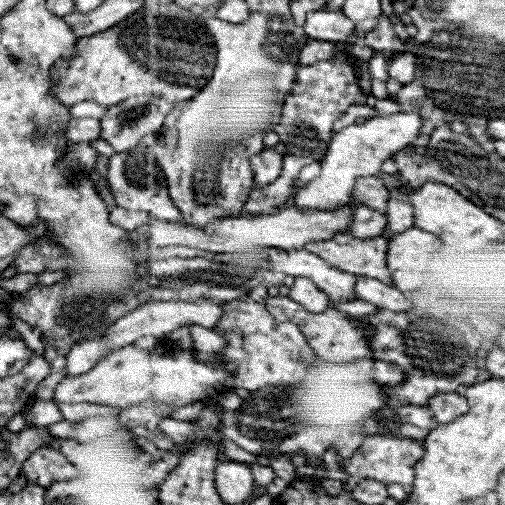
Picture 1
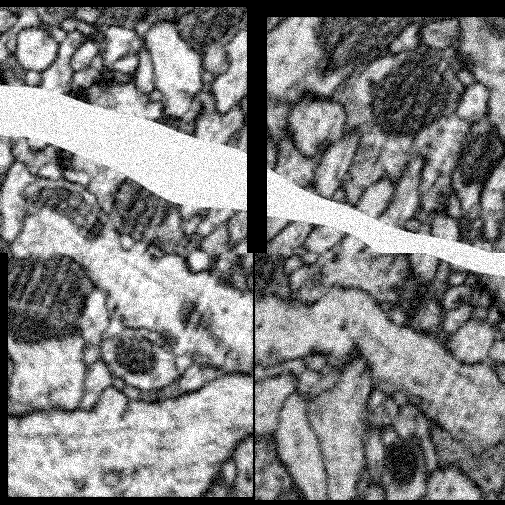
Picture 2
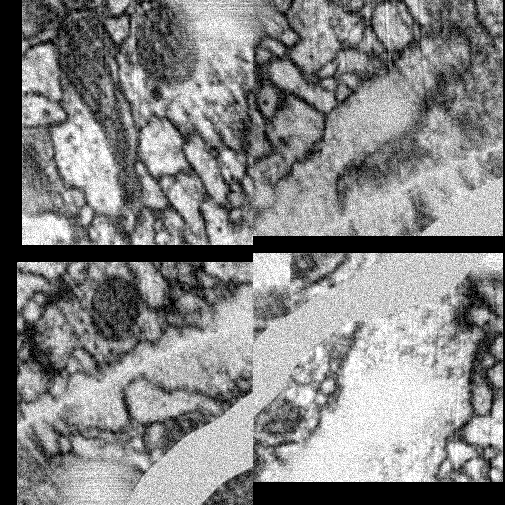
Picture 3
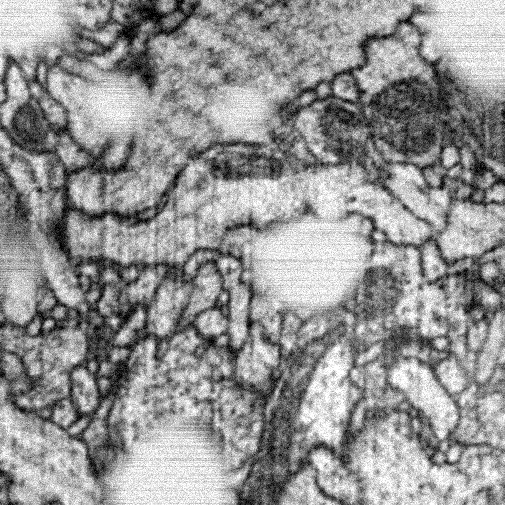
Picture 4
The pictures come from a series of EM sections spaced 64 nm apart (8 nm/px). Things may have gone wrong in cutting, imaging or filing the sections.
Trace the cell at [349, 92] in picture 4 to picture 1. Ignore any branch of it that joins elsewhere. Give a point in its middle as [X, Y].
[83, 129]

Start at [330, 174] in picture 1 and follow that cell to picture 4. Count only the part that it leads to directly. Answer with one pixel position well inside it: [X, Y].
[418, 383]

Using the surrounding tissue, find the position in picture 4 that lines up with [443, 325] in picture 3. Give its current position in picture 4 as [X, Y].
[181, 85]

